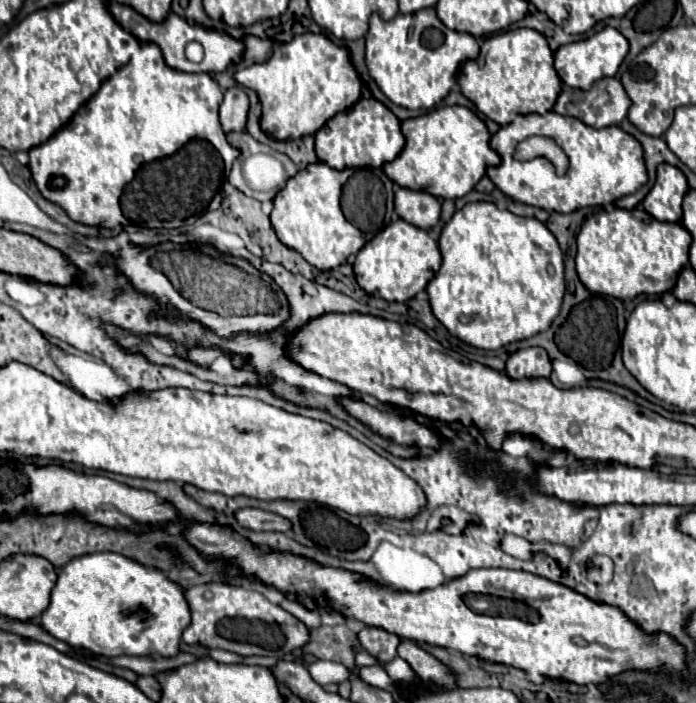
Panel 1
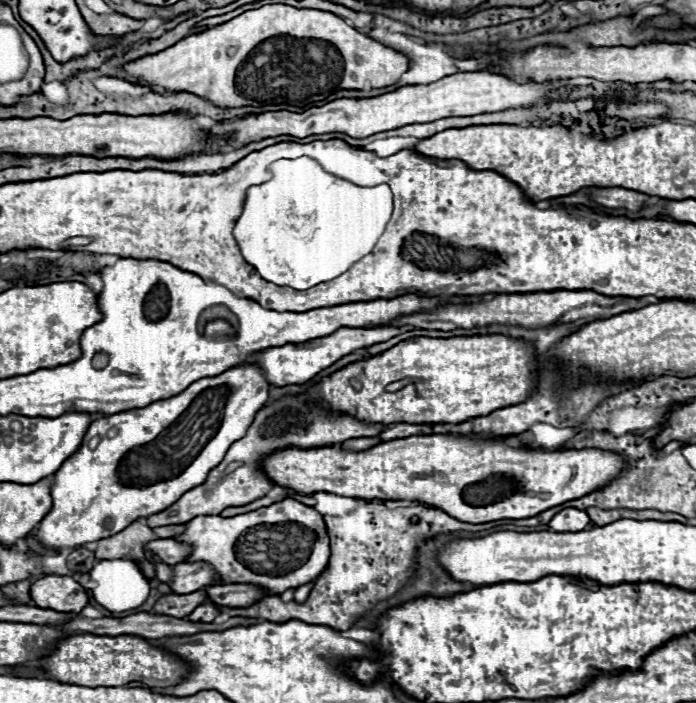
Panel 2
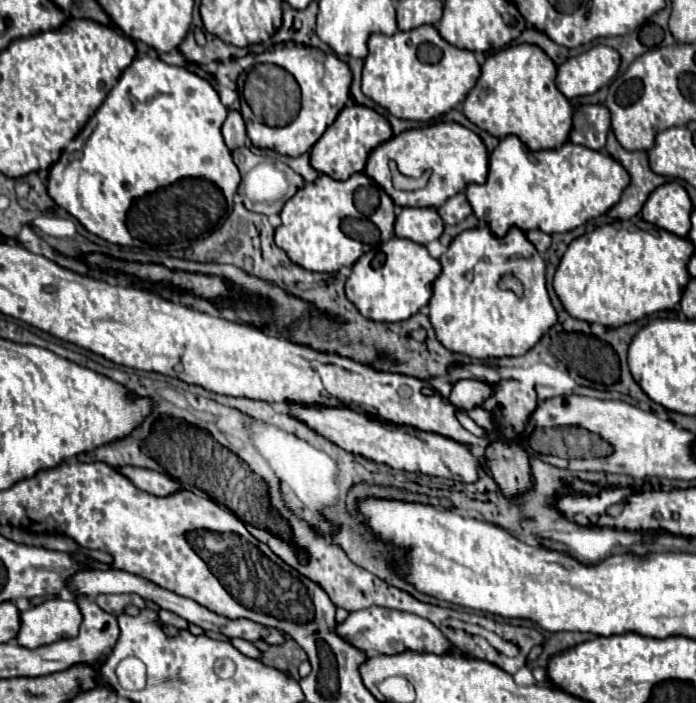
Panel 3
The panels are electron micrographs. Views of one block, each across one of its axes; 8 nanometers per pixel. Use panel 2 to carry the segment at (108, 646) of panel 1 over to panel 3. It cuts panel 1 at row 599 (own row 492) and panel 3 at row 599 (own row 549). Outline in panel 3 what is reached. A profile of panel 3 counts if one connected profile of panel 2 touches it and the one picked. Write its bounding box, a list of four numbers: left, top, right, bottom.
[16,598,82,648]

